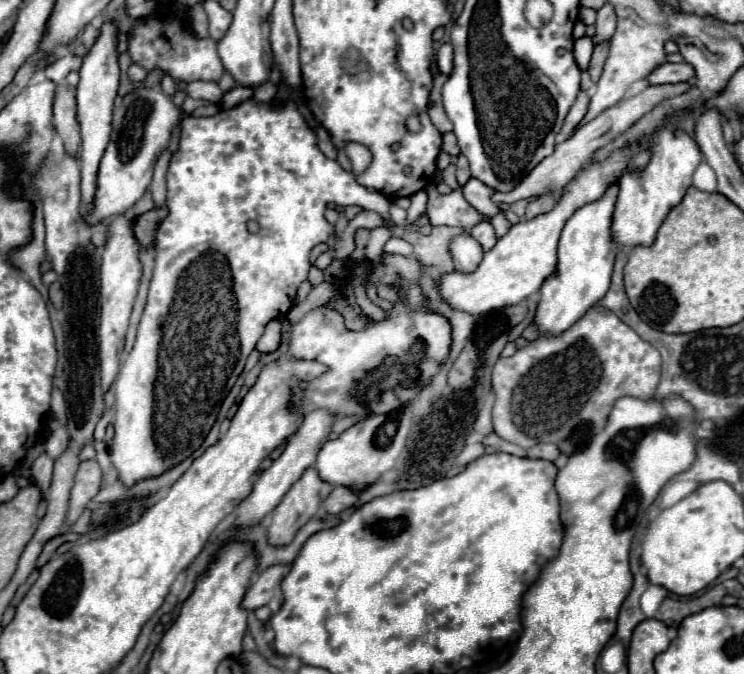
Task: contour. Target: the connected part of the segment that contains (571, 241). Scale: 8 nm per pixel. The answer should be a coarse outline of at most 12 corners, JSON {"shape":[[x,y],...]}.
{"shape":[[619,183],[579,207],[535,323],[559,335],[607,293]]}

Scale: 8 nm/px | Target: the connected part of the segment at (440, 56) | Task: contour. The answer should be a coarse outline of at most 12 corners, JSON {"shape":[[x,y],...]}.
{"shape":[[443,43],[437,51],[439,71],[449,75],[453,67],[453,47]]}

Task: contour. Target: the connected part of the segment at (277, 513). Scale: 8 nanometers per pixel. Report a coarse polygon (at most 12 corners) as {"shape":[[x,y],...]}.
{"shape":[[315,467],[273,509],[269,543],[287,545],[333,491]]}

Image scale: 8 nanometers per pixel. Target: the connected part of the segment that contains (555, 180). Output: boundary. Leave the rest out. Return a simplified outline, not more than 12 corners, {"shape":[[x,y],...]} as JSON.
{"shape":[[687,83],[647,87],[555,145],[495,205],[539,195],[559,201],[599,147]]}

